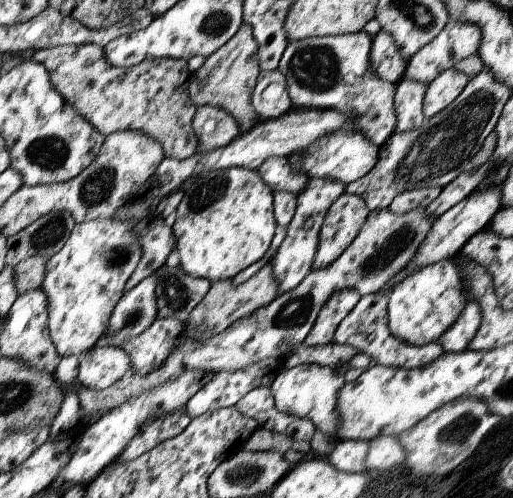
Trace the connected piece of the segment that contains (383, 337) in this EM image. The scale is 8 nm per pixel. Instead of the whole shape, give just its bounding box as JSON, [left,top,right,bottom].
[333,288,445,368]

